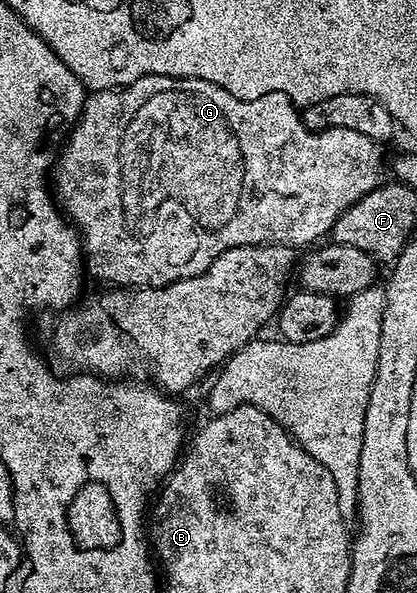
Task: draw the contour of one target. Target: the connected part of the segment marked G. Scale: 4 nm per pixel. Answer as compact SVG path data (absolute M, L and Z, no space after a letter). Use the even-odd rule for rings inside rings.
M144 75L136 83L124 85L120 89L95 89L87 96L82 113L69 130L70 138L62 149L62 158L57 158L56 197L82 239L85 270L98 281L110 281L114 287L161 287L174 281L183 281L189 277L208 271L208 267L224 251L232 247L245 245L298 245L313 246L317 237L333 230L336 219L348 211L354 203L364 199L383 184L382 149L377 141L360 135L360 131L314 128L302 122L299 106L288 95L269 93L260 95L260 99L245 101L236 99L224 87L208 83L195 77L169 77L168 75Z

